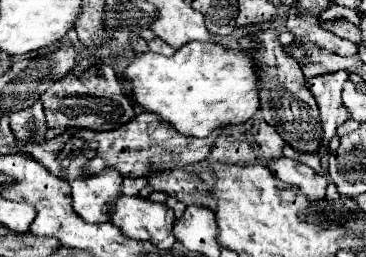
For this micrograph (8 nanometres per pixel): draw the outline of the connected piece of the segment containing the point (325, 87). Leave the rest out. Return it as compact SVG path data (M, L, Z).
M338 70L338 72L330 72L330 74L320 74L308 80L308 88L314 94L318 108L320 108L320 116L322 116L322 128L324 128L324 142L320 148L320 156L326 154L326 146L328 140L336 134L336 128L346 122L350 118L348 110L342 104L342 86L348 80L348 72L346 70Z

